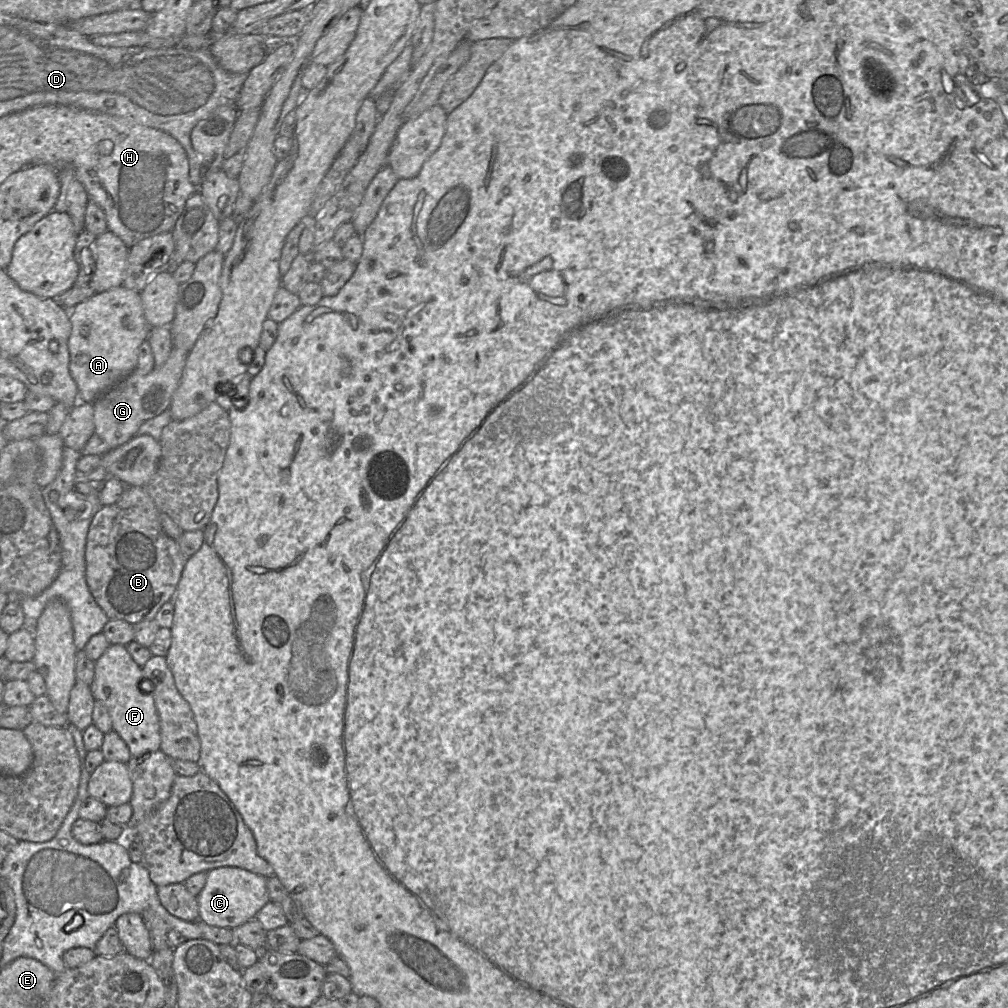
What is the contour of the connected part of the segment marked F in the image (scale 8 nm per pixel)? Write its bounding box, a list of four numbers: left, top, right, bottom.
[90,645,160,757]

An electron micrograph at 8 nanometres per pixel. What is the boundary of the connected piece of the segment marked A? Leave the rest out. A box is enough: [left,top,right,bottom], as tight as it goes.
[68,286,151,403]

